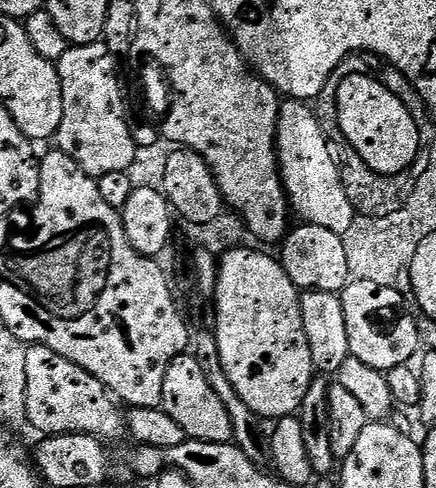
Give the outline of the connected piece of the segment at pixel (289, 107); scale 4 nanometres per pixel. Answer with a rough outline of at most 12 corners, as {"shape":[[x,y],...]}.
{"shape":[[305,101],[281,103],[276,158],[291,211],[339,234],[358,214]]}

